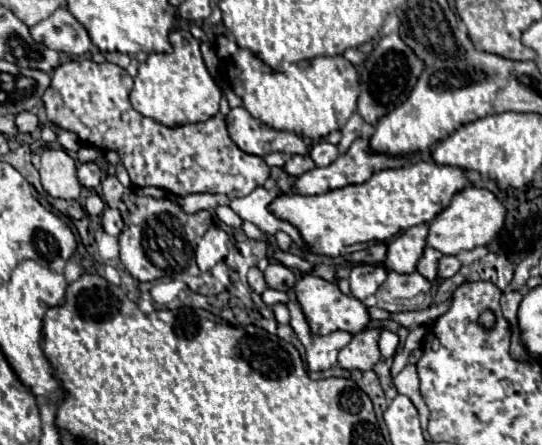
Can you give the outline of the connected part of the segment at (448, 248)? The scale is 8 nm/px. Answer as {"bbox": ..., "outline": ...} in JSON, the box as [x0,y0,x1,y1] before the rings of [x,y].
{"bbox":[427,186,505,254],"outline":[[[467,186],[457,192],[451,204],[429,222],[427,246],[439,250],[441,254],[457,254],[461,250],[473,250],[475,246],[487,246],[499,234],[503,224],[505,206],[489,190]]]}

